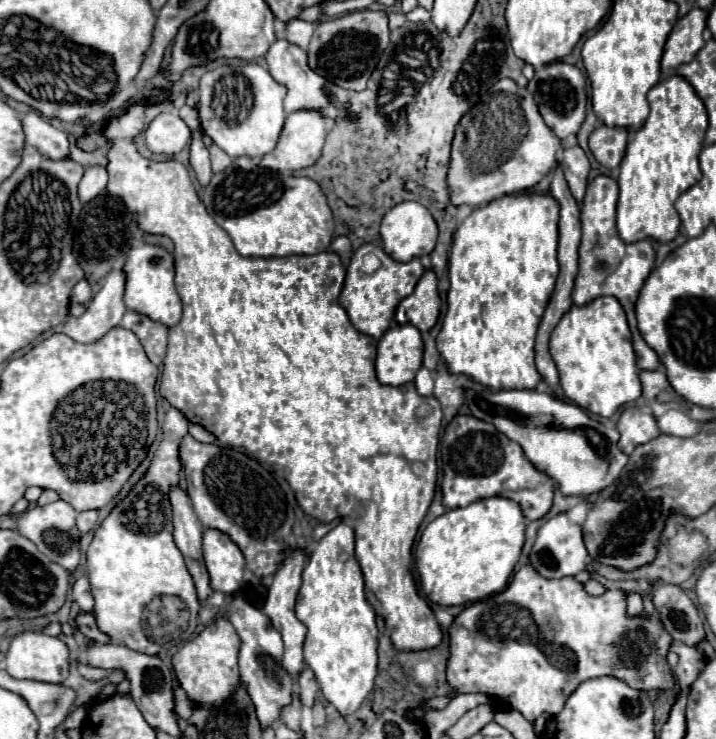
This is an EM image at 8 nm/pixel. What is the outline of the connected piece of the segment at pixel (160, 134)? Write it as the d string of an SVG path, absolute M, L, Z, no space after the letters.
M161 113L157 115L149 129L145 131L145 143L147 149L155 155L179 155L183 147L191 139L191 129L183 123L183 119L173 113Z

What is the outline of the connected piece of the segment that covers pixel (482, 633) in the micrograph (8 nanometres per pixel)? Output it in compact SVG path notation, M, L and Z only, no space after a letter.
M527 563L513 575L505 591L473 603L457 615L449 629L451 657L447 665L447 681L457 693L487 693L495 699L497 707L517 709L527 721L533 723L541 713L557 715L567 697L583 681L593 677L617 677L637 691L657 693L673 689L675 677L667 663L671 643L673 637L657 615L627 615L627 597L623 589L605 591L599 597L591 597L573 577L543 579L541 575L535 575Z

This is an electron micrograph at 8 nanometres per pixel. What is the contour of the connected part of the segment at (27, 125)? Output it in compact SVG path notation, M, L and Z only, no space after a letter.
M31 111L23 117L25 143L31 143L39 149L39 153L51 161L69 159L69 141L67 133L55 129L47 119L43 119L37 111Z

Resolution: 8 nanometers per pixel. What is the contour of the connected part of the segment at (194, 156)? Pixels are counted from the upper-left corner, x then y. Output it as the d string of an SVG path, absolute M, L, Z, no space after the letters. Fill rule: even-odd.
M197 129L197 131L193 133L193 141L191 141L191 167L193 167L195 175L197 175L197 181L205 187L205 185L211 181L213 171L211 171L209 151L207 151L207 147L203 145L201 135L203 135L201 129Z

